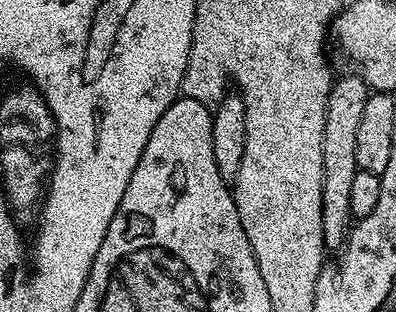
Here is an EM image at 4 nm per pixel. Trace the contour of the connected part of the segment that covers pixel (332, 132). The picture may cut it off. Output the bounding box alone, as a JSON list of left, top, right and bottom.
[322,73,370,252]

